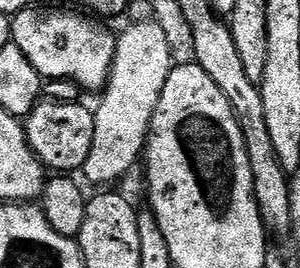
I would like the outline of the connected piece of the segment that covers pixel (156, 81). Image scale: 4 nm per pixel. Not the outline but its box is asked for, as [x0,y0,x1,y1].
[83,20,175,186]

